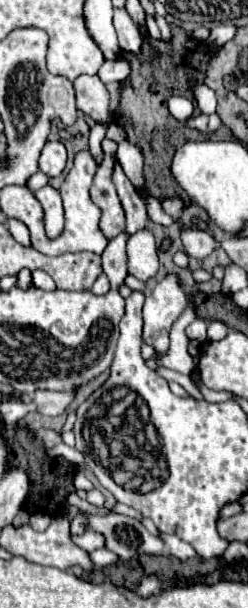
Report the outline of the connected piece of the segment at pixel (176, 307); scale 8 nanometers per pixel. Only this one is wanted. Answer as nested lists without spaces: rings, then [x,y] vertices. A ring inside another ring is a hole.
[[[167,276],[161,280],[153,292],[147,294],[143,306],[143,342],[153,346],[157,352],[167,352],[169,330],[173,322],[187,308],[187,294],[181,290],[177,276]]]

